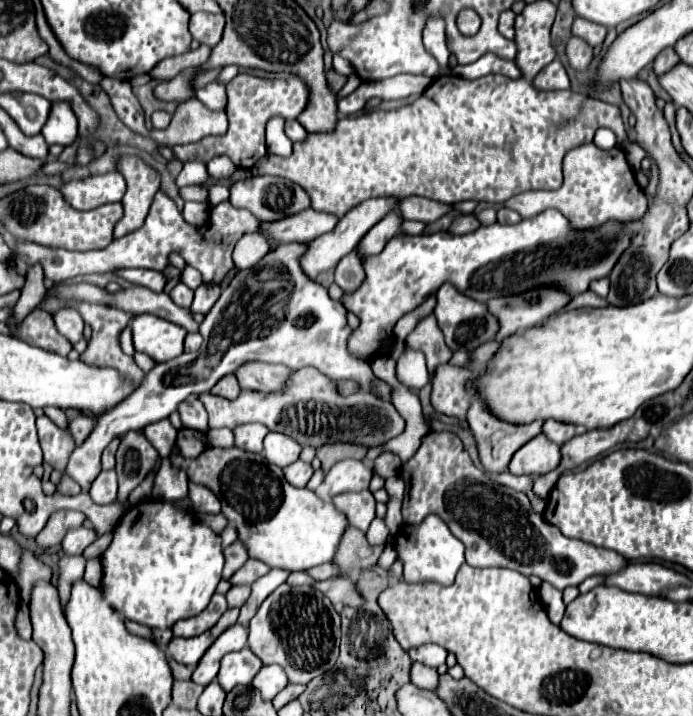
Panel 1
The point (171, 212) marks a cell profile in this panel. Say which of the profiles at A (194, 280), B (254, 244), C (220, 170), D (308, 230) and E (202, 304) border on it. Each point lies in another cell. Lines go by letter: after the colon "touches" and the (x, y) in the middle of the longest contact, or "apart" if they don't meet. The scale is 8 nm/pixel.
A: touches (197, 271)
B: touches (241, 237)
C: apart
D: touches (269, 234)
E: touches (213, 283)

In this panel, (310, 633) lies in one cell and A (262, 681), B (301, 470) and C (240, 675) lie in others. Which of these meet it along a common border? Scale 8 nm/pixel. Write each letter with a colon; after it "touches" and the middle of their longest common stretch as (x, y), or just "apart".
A: touches (281, 667)
B: apart
C: touches (255, 654)

